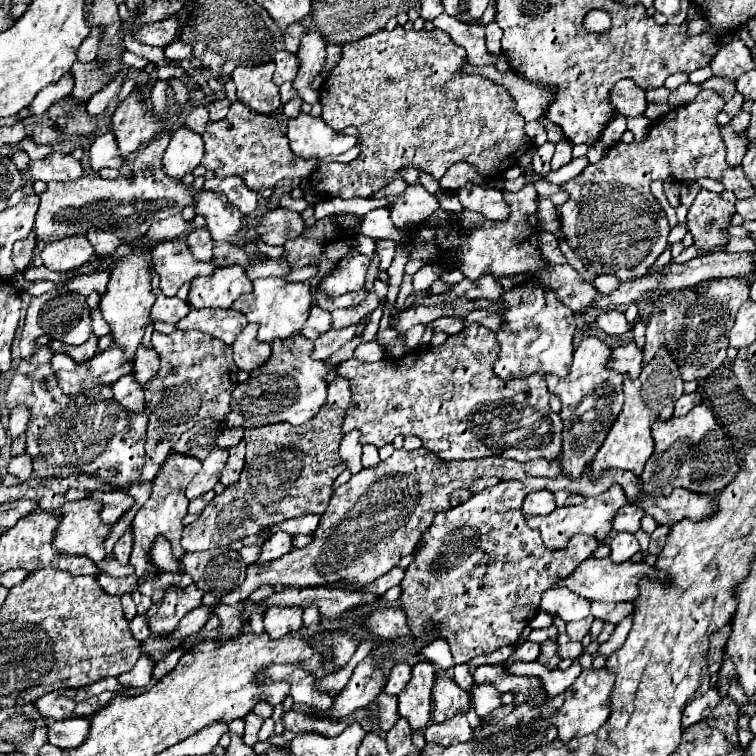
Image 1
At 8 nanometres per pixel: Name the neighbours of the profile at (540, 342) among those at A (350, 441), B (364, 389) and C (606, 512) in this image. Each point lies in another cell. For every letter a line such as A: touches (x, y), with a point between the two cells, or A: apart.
A: apart
B: touches (507, 378)
C: apart

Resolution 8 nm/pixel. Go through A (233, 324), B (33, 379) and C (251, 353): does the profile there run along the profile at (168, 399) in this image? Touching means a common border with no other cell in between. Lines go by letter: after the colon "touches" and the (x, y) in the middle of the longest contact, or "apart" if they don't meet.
A: touches (206, 333)
B: touches (144, 446)
C: touches (233, 358)

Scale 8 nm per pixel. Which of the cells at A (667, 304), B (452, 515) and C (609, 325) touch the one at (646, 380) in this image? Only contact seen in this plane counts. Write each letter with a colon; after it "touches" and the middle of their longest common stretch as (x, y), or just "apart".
A: touches (672, 356)
B: touches (613, 468)
C: apart

